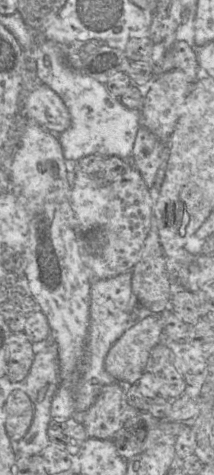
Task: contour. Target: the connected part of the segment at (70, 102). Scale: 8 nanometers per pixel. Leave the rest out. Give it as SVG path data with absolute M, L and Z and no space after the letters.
M36 35L36 46L34 46L34 59L37 64L37 75L41 83L48 86L50 89L52 89L59 97L62 99L66 107L68 108L68 111L71 116L71 125L70 127L64 131L61 134L56 134L58 136L59 142L61 144L63 155L66 160L69 161L78 161L83 157L93 155L93 154L99 154L102 156L117 156L120 157L123 160L129 160L131 163L131 156L133 153L133 147L134 142L136 139L136 135L138 133L138 130L141 126L141 111L139 110L131 110L126 107L124 107L118 100L116 100L107 90L105 84L99 83L98 81L86 76L83 73L80 73L79 71L74 70L67 62L66 56L65 56L65 50L58 44L56 44L53 41L47 40L45 38L38 39L38 35Z

